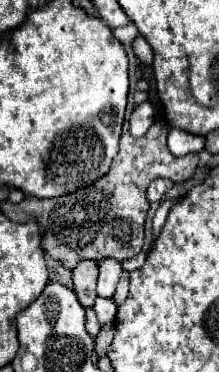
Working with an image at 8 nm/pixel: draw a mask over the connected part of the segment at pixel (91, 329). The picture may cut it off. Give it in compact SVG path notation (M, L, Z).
M87 309L87 321L85 321L85 327L87 327L87 333L89 333L91 337L97 337L97 333L99 333L99 329L101 329L101 323L97 321L97 315L95 315L93 309Z

